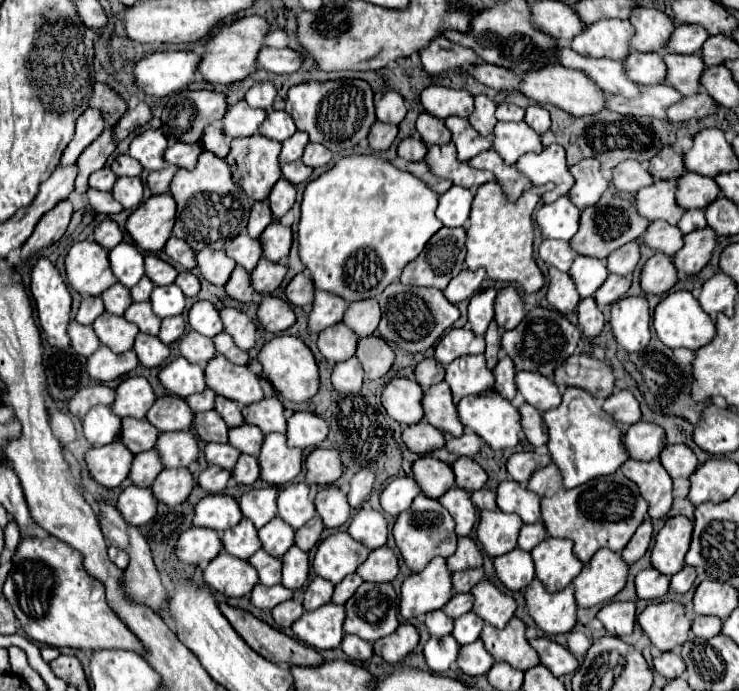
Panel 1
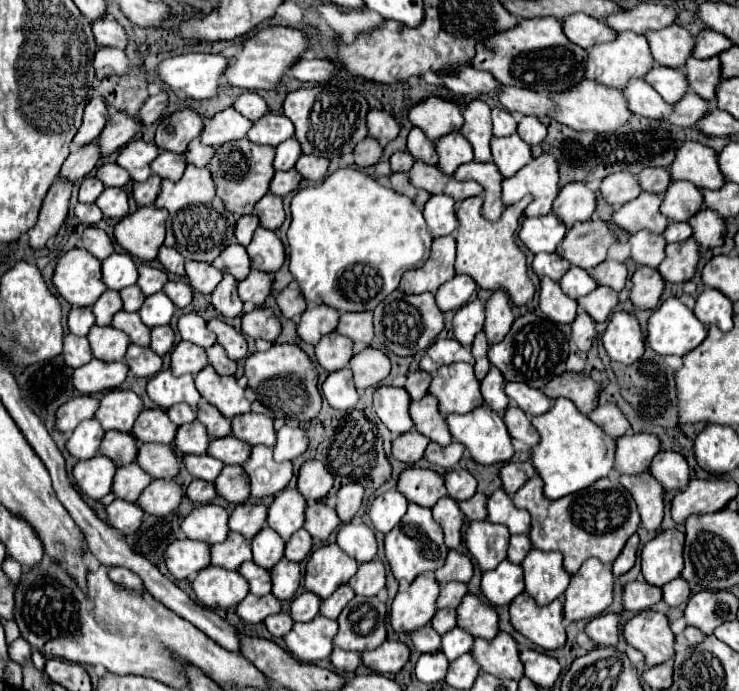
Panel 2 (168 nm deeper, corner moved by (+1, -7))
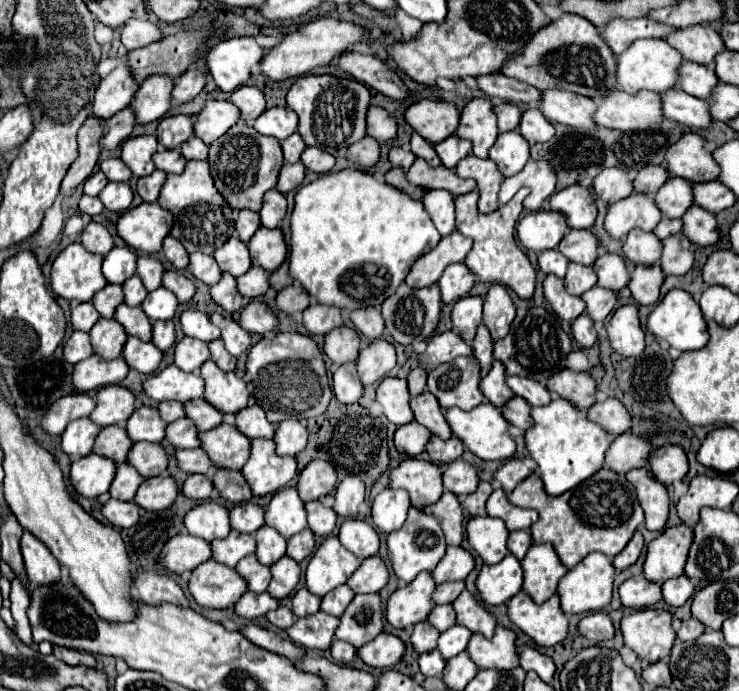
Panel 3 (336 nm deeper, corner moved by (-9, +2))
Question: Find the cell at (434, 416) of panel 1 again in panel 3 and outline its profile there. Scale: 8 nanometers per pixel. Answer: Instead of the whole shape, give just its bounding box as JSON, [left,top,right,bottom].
[410,391,452,439]

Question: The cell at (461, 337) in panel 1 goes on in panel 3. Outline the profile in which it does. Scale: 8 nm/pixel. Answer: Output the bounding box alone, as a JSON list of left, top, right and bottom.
[418,331,472,371]

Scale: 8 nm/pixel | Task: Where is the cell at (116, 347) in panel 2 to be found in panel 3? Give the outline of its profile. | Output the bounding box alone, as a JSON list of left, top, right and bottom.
[88,319,128,361]

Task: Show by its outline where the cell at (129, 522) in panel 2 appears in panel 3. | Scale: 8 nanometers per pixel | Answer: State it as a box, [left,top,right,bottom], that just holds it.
[102,499,140,527]

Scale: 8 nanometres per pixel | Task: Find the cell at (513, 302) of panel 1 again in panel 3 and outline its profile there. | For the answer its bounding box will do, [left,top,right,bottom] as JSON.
[484,285,516,339]

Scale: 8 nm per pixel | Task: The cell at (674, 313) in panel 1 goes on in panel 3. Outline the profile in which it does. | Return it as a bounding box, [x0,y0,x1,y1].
[646,289,708,351]

